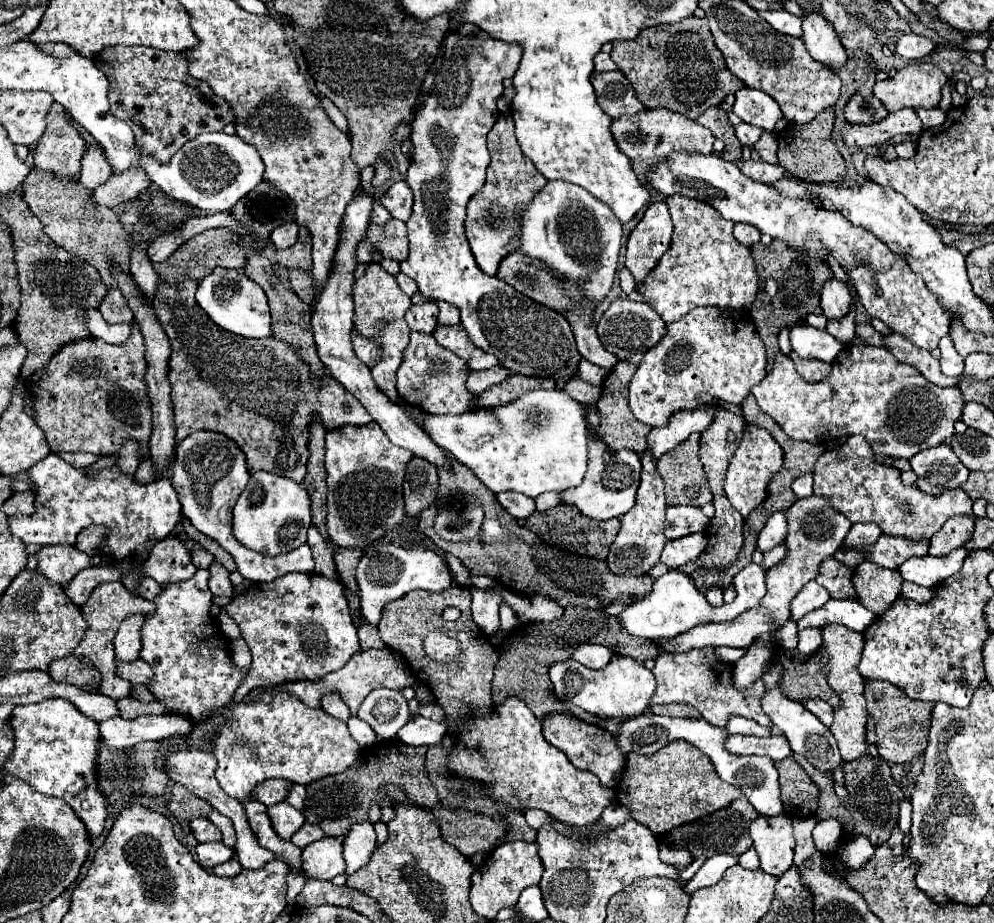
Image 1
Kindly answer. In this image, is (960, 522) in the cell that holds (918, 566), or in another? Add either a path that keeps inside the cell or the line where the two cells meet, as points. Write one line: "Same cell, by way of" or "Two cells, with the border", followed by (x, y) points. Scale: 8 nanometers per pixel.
Two cells, with the border (928, 554), (931, 554), (932, 556), (942, 557), (943, 555), (949, 554), (951, 551), (953, 551), (953, 549), (956, 549), (957, 547), (965, 546)

